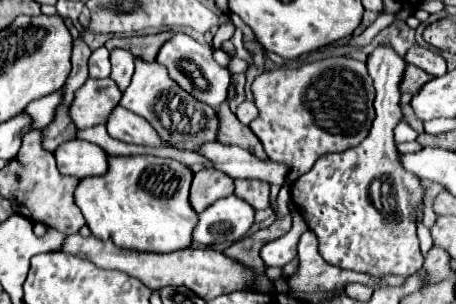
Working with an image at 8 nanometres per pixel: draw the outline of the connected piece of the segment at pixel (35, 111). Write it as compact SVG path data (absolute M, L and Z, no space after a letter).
M54 92L52 96L46 96L46 98L40 98L40 100L34 100L26 110L28 114L32 116L34 120L34 128L44 128L46 124L50 124L50 120L54 118L54 110L56 106L60 104L62 96L58 92Z

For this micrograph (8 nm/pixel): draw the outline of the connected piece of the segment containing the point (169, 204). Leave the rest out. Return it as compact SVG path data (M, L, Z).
M110 156L108 172L96 178L82 178L76 188L76 204L88 228L98 240L110 240L118 248L138 252L170 254L192 246L192 232L198 214L190 206L192 170L178 160L142 156Z

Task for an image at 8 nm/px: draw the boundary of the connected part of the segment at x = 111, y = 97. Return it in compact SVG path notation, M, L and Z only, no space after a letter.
M88 78L84 88L76 92L76 100L70 108L70 118L78 128L92 128L96 124L106 124L112 110L118 106L122 92L118 84L110 78Z

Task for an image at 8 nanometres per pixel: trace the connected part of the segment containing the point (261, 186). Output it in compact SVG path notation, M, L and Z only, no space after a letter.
M236 178L234 180L234 194L242 200L246 200L252 208L262 210L268 208L268 196L270 196L270 184L264 180L248 180L248 178Z

